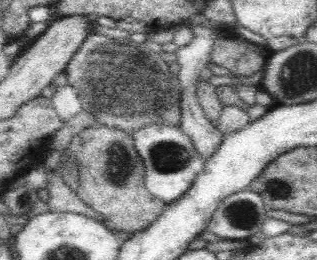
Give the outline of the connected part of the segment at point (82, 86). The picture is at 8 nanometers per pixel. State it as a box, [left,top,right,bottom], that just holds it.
[64,33,181,134]

